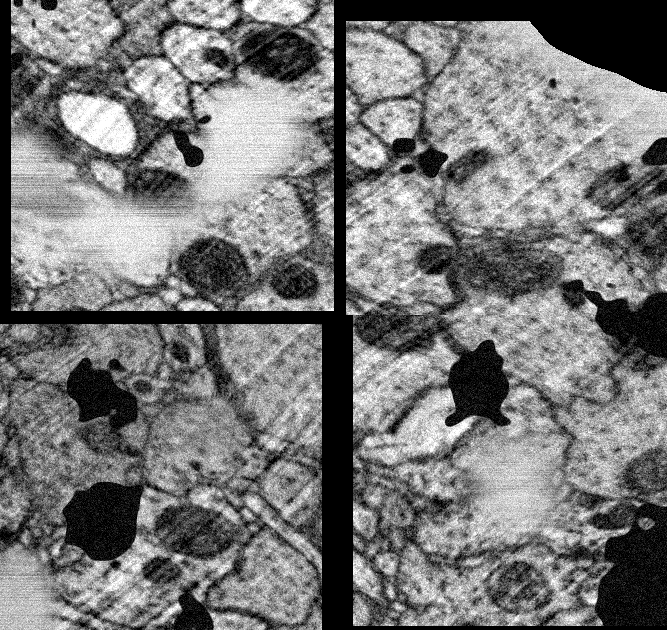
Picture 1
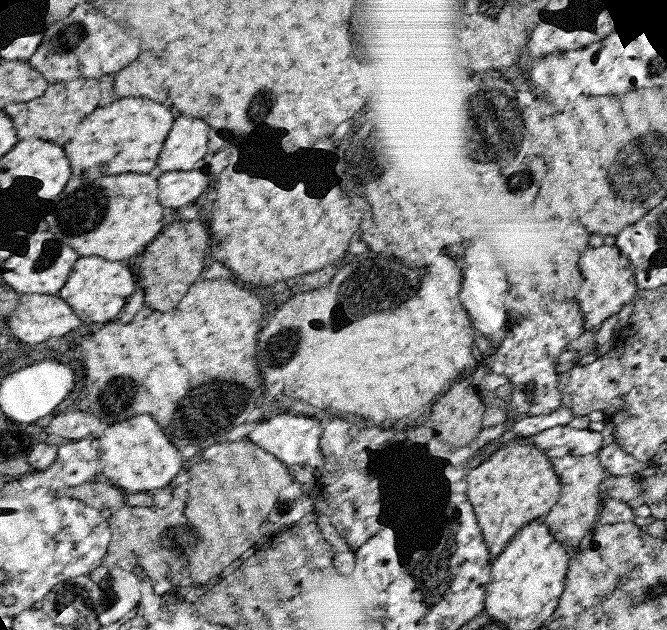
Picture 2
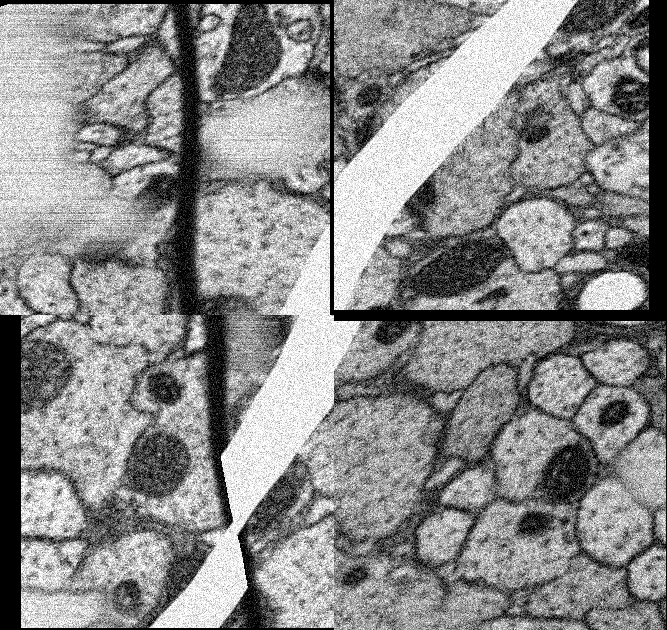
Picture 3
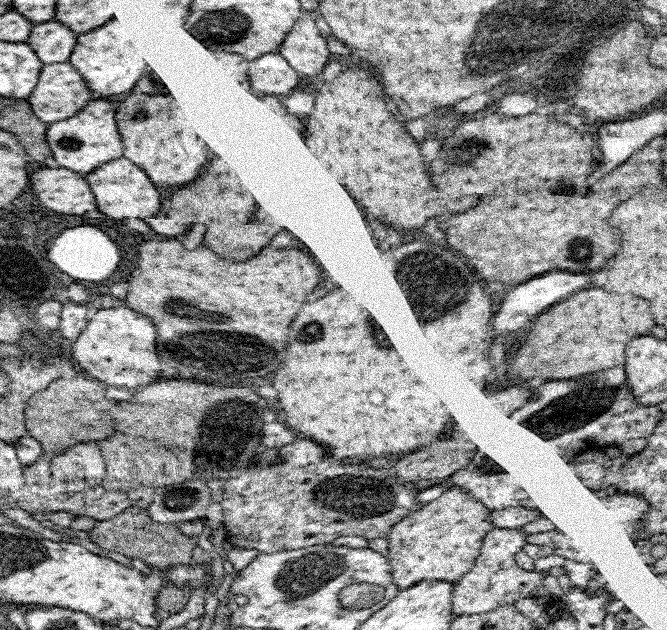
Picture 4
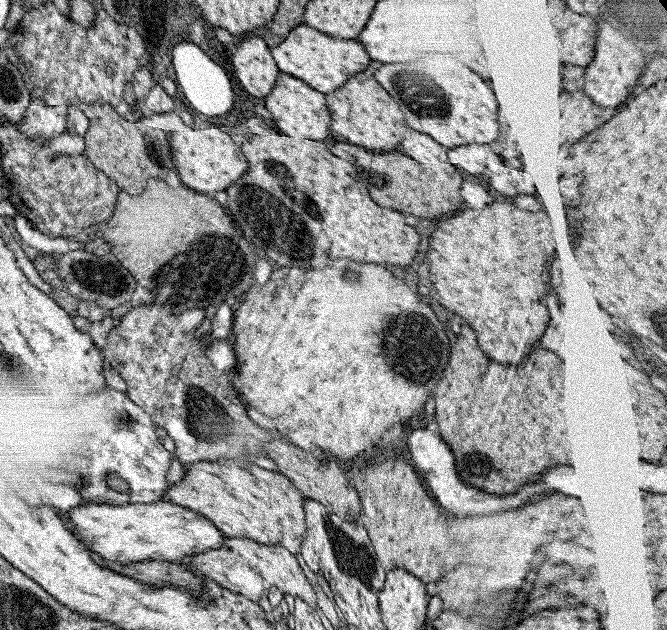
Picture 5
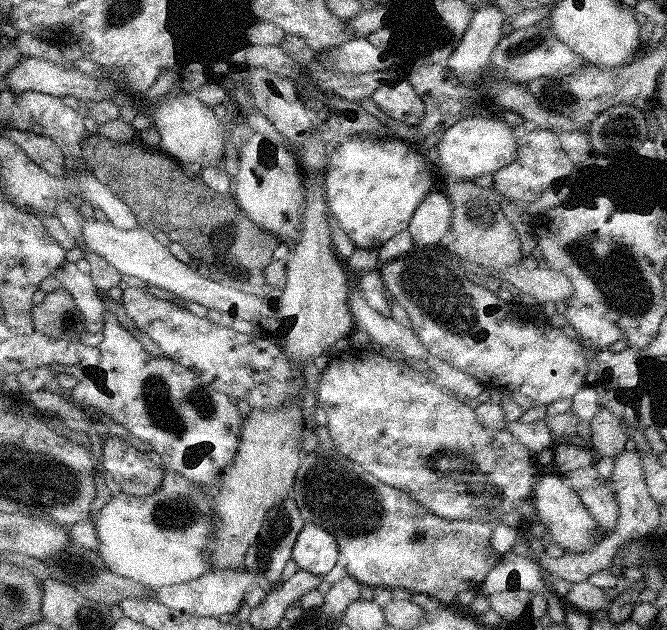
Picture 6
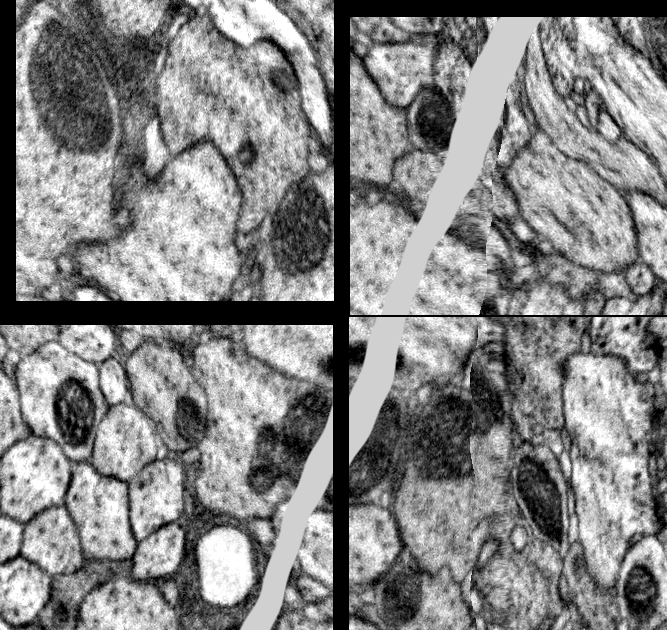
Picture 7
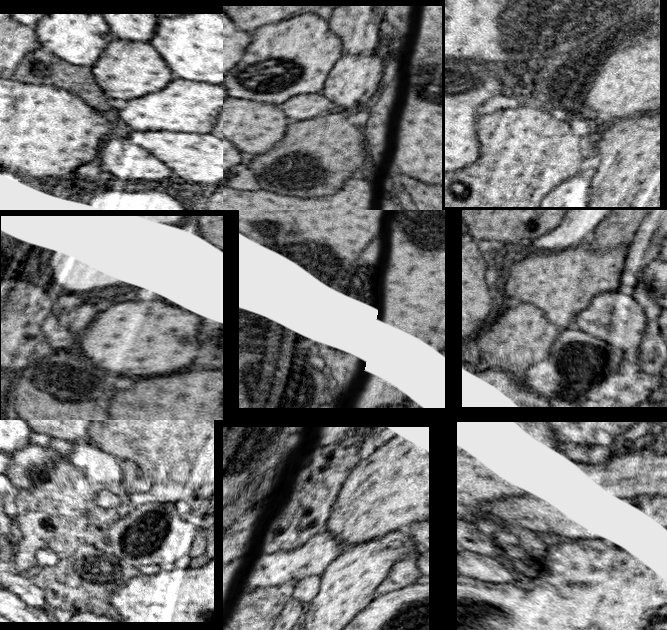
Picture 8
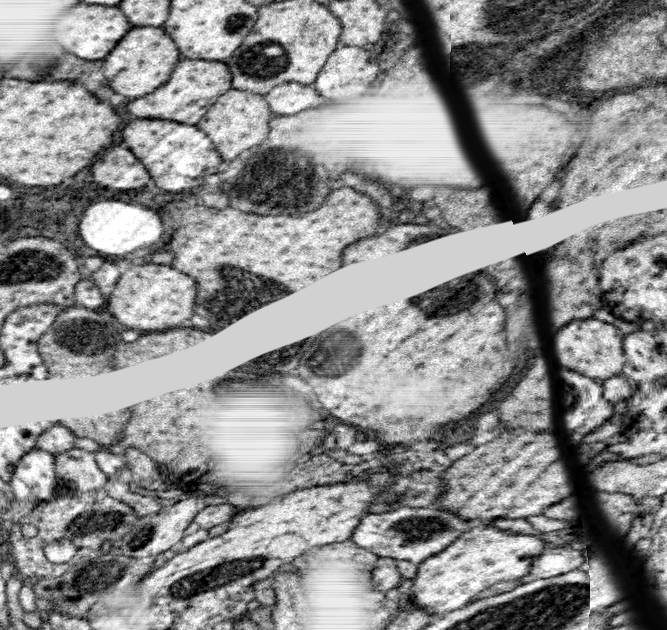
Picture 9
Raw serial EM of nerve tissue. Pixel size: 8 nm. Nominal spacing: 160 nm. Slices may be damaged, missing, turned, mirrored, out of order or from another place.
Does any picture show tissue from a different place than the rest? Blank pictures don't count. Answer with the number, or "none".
6

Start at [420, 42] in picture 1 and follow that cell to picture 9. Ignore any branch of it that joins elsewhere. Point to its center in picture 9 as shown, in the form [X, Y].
[361, 22]

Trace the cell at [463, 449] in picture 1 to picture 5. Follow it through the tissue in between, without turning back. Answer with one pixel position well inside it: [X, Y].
[396, 522]

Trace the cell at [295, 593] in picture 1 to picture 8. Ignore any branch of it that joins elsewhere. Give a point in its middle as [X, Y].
[407, 477]

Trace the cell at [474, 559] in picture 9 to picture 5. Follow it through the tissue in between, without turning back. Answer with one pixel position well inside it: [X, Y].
[163, 532]

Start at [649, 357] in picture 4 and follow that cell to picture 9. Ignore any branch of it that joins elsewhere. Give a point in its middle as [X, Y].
[593, 348]

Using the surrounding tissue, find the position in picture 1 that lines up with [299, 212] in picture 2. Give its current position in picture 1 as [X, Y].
[412, 252]

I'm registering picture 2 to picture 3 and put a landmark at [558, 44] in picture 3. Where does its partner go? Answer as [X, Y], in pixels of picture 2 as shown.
[167, 624]

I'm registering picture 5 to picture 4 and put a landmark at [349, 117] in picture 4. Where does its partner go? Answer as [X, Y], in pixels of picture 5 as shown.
[495, 237]

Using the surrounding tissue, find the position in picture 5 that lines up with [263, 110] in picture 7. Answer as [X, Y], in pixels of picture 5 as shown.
[488, 422]

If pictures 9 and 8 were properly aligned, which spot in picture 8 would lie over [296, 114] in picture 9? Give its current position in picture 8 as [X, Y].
[313, 116]

